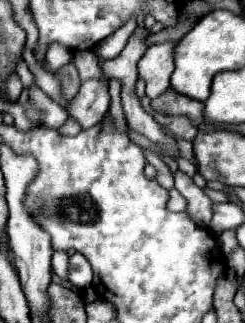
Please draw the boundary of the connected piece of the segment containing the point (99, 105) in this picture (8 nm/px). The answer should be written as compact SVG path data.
M88 80L80 86L78 94L68 102L66 112L78 120L82 128L90 128L98 124L108 112L110 96L106 80Z

